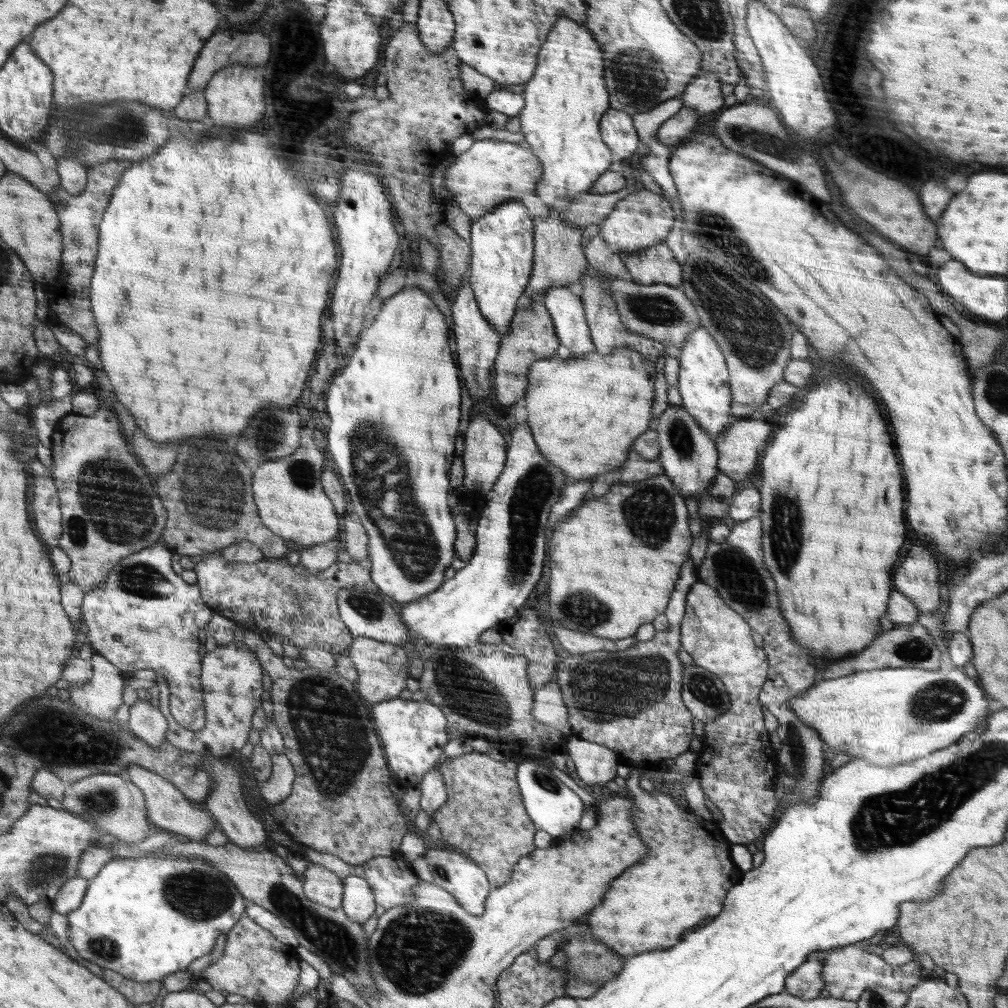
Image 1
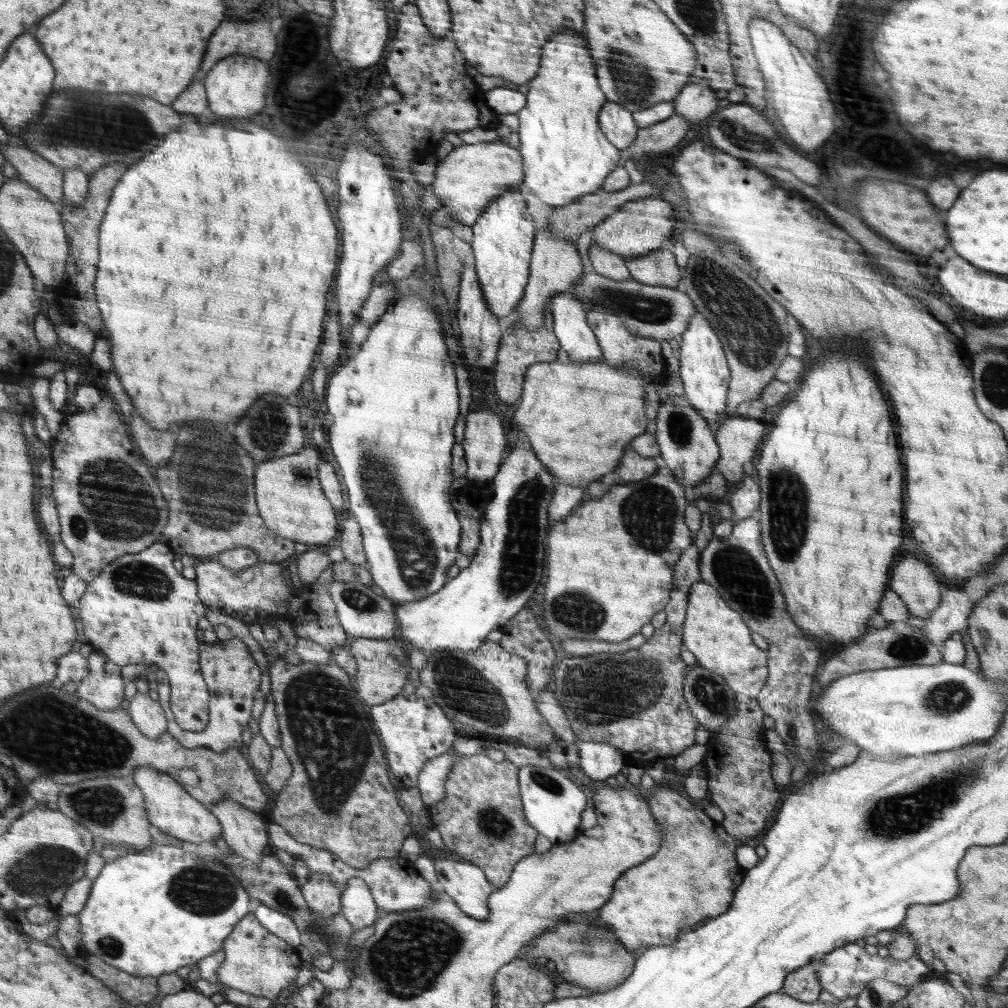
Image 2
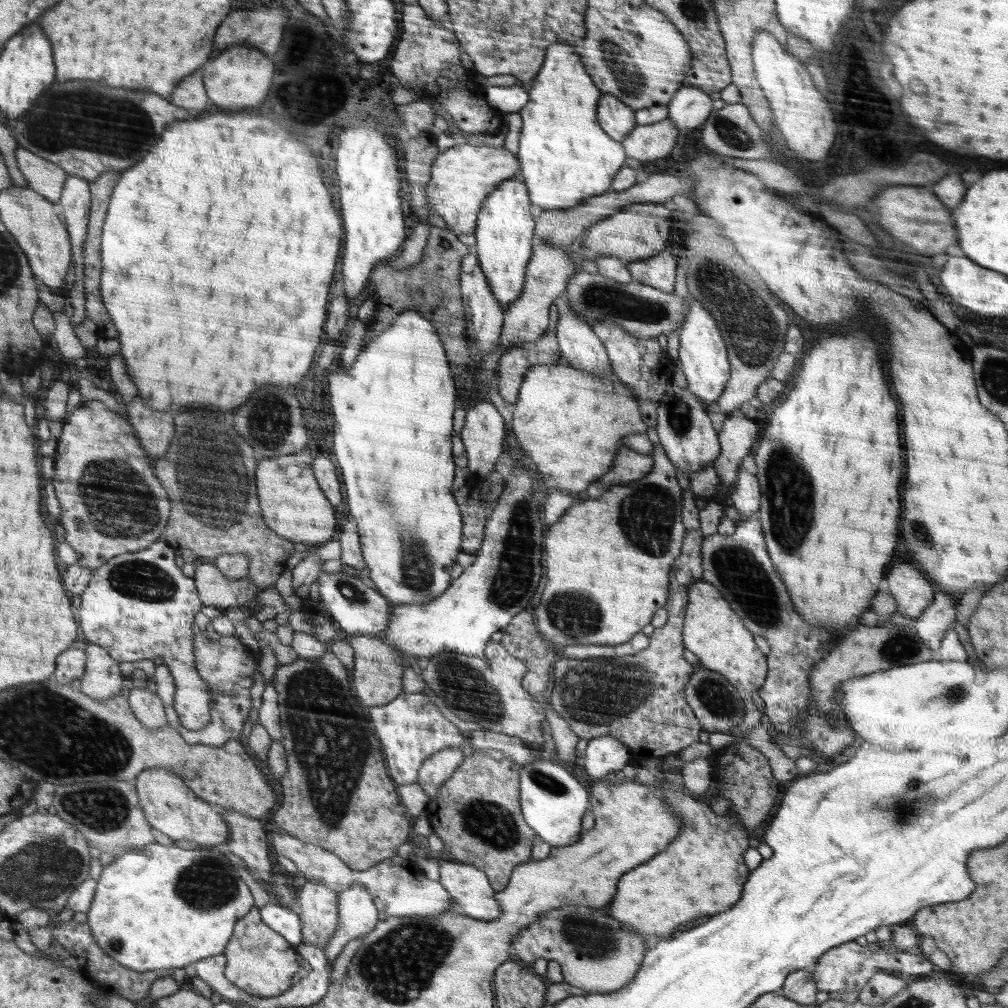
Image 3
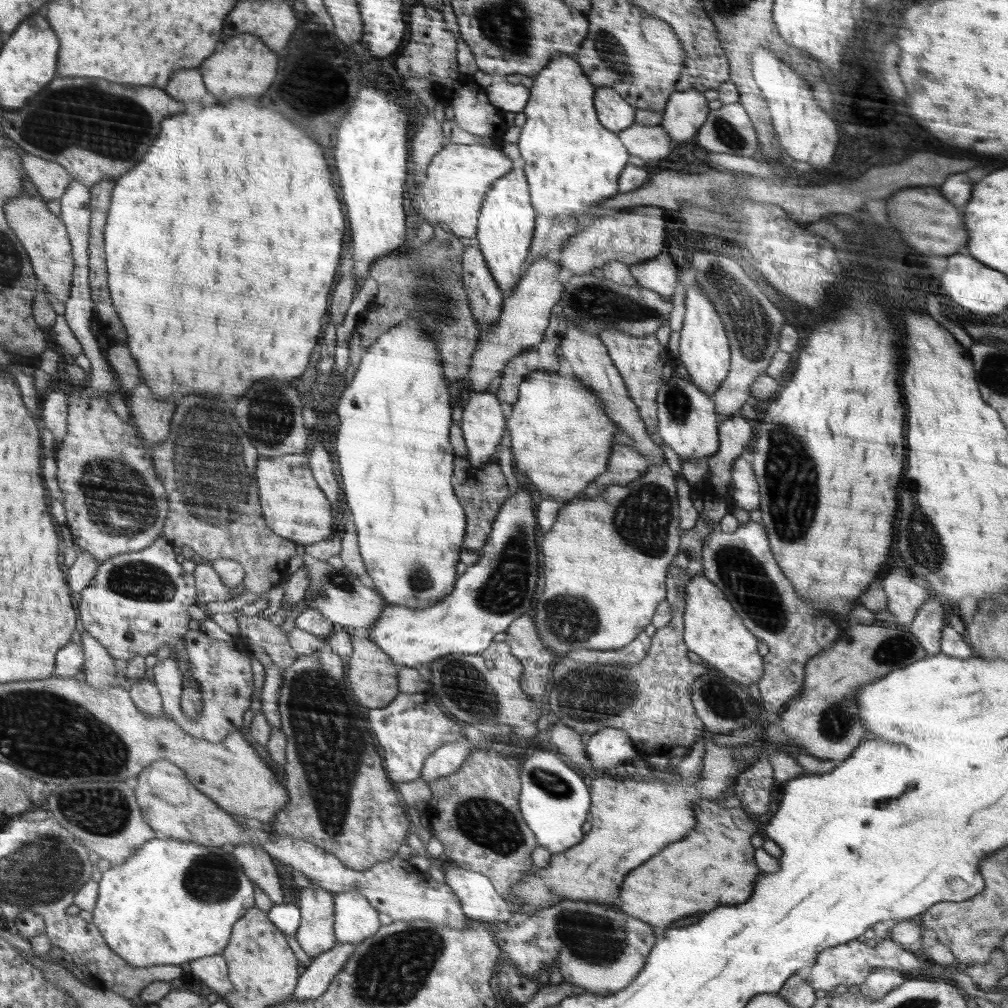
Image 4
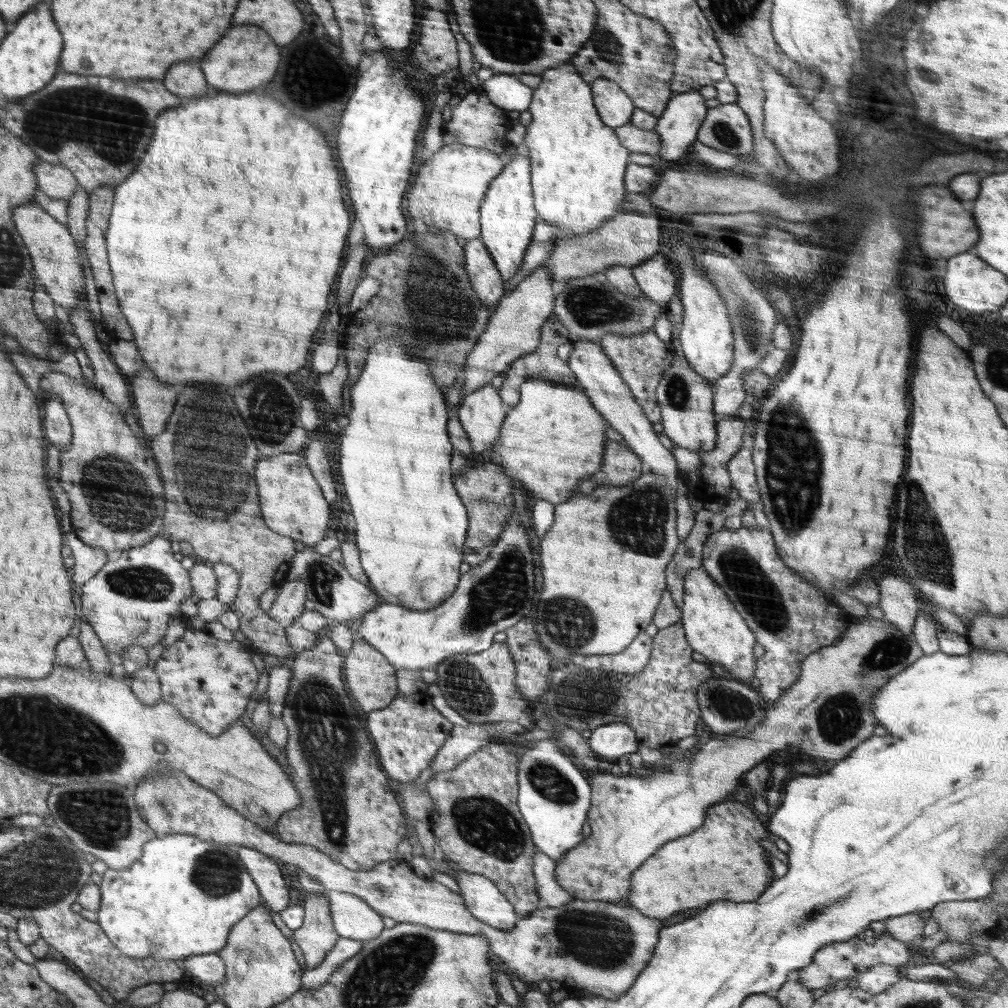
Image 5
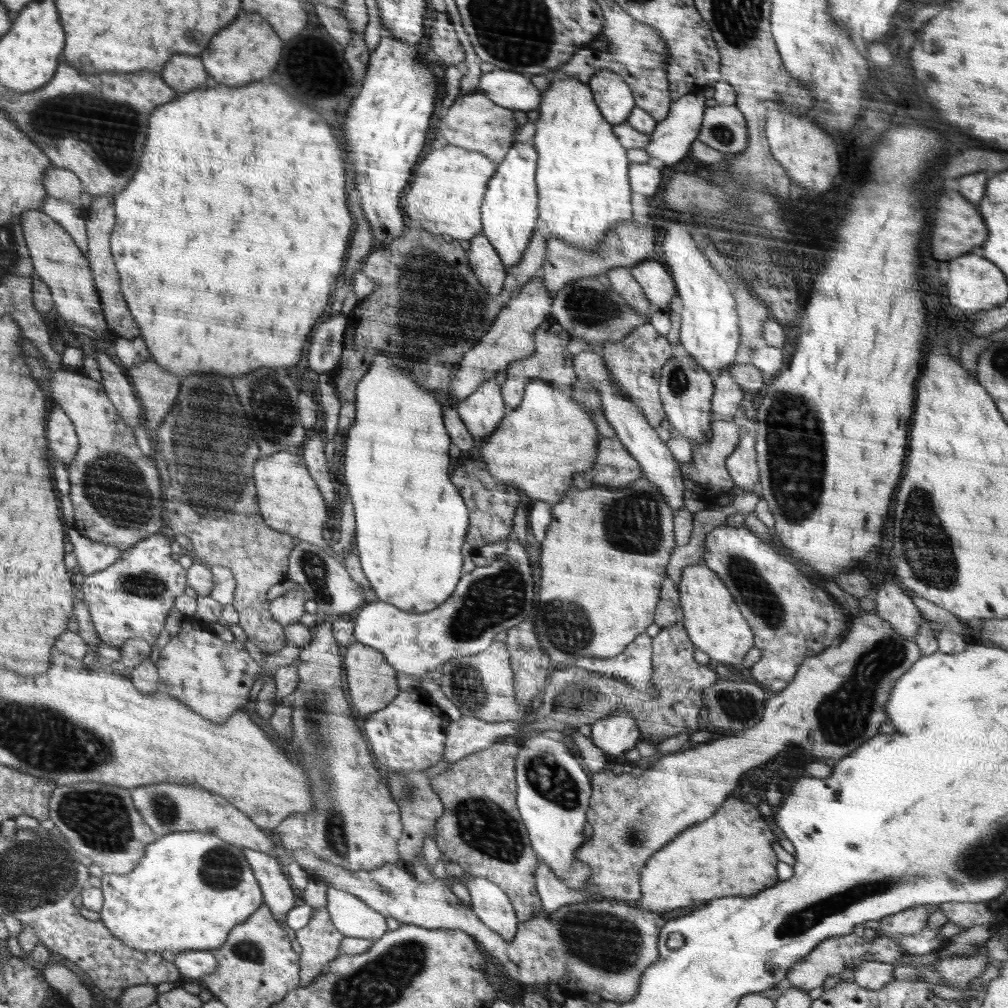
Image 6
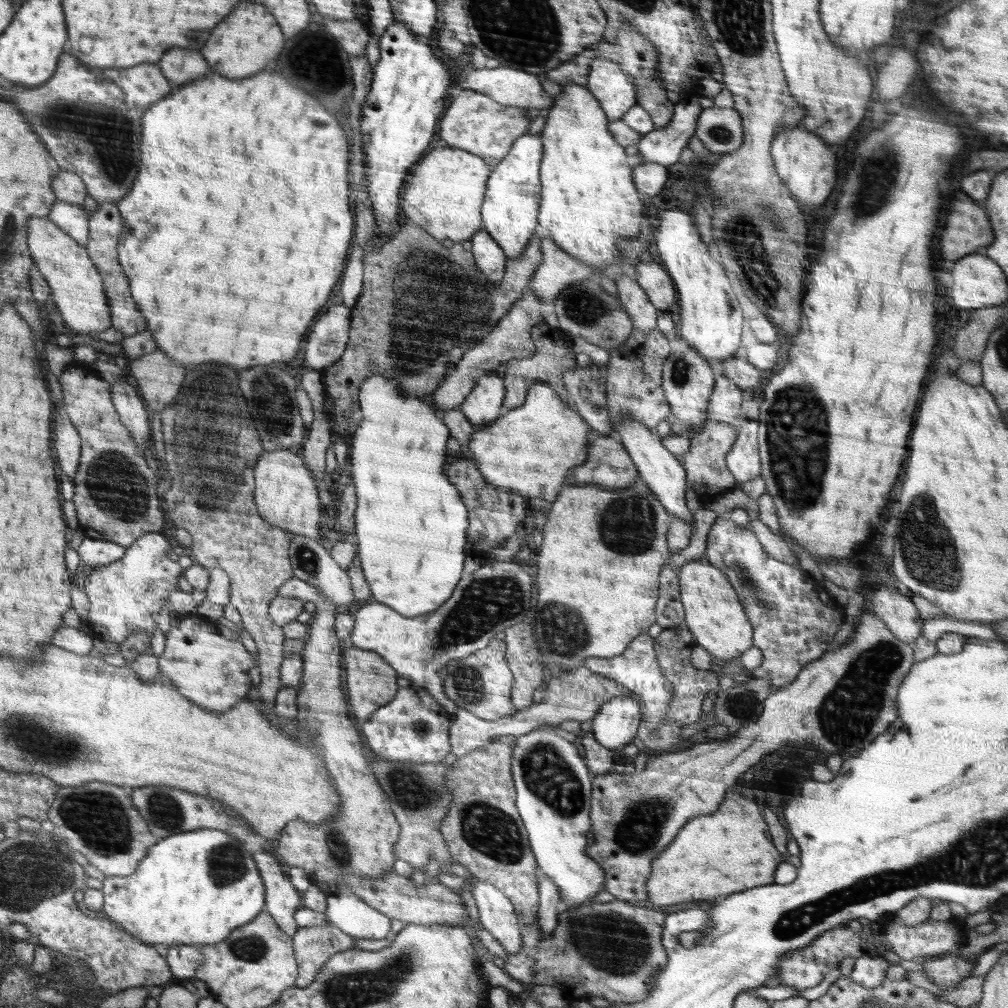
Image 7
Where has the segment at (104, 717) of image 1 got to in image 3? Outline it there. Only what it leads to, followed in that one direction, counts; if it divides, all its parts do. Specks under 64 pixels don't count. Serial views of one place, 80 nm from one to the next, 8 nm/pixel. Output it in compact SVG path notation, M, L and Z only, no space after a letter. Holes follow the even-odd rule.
M85 640L85 671L79 678L81 690L90 698L106 700L116 696L122 690L124 676L119 662L114 660L105 648Z

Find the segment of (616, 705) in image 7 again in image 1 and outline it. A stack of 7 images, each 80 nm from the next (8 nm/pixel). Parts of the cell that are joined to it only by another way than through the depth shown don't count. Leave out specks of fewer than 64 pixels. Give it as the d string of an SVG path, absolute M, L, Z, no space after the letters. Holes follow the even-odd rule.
M573 736L567 738L563 749L574 762L578 778L598 792L617 776L616 766L621 761L616 752L607 747Z

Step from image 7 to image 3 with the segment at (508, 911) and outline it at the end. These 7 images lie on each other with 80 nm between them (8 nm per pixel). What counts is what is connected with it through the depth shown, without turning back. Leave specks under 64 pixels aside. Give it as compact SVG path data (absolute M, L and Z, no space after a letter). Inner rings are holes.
M441 861L439 881L462 914L479 921L491 921L502 914L499 902L492 898L495 887L478 867L460 861Z

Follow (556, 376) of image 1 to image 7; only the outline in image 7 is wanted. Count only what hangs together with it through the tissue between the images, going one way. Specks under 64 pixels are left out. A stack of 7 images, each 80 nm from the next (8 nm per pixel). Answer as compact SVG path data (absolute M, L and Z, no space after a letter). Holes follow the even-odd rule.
M536 383L530 388L526 400L508 414L500 415L492 424L472 433L468 444L473 459L480 462L480 472L488 476L488 482L495 487L517 490L529 498L542 498L554 502L566 480L568 470L580 466L589 456L588 433L591 426L575 407L565 403L551 386Z

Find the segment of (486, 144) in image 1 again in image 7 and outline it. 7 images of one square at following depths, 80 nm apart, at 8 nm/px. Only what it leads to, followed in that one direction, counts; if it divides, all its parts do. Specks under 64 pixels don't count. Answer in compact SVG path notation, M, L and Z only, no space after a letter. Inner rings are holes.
M438 145L433 151L424 155L420 162L417 162L416 170L413 170L412 178L409 179L409 185L404 189L401 207L410 222L423 227L427 234L440 242L444 239L449 239L454 243L470 240L482 230L482 200L484 200L484 192L487 192L486 180L490 180L491 173L492 167L488 166L488 162L480 158L480 155Z

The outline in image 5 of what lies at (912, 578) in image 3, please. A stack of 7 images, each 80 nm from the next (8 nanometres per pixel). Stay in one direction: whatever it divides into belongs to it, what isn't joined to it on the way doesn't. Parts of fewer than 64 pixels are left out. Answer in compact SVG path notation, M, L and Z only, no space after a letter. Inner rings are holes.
M886 576L880 582L879 606L884 619L894 624L904 634L913 632L913 626L920 611L922 595L900 576Z

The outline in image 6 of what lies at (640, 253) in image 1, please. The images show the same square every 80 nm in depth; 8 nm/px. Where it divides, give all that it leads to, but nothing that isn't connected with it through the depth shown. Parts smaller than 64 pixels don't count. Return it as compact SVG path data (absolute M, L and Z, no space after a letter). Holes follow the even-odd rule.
M656 259L634 265L629 268L629 272L641 284L646 299L660 310L668 306L668 302L678 290L674 288L674 276L670 276L668 270Z

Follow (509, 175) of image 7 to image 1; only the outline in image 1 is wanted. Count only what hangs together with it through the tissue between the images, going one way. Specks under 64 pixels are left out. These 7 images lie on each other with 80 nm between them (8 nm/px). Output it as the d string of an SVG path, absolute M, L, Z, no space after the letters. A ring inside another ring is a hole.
M515 198L474 220L471 228L469 286L476 294L476 303L483 317L503 337L511 328L514 306L518 304L532 272L532 218L522 201Z

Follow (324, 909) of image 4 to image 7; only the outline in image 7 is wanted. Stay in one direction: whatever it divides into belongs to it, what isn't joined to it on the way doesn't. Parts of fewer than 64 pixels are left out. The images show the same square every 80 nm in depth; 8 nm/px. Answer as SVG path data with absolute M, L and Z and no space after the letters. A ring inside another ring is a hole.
M332 923L299 927L293 938L298 958L298 988L311 985L332 956L354 948L353 937Z

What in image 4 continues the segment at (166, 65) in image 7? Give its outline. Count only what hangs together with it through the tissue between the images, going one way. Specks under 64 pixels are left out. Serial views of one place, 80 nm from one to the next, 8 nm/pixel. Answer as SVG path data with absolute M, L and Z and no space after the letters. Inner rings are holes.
M178 70L176 72L176 78L172 78L172 82L168 82L165 90L172 98L178 102L185 102L189 107L200 105L200 99L207 93L202 75L198 70Z

